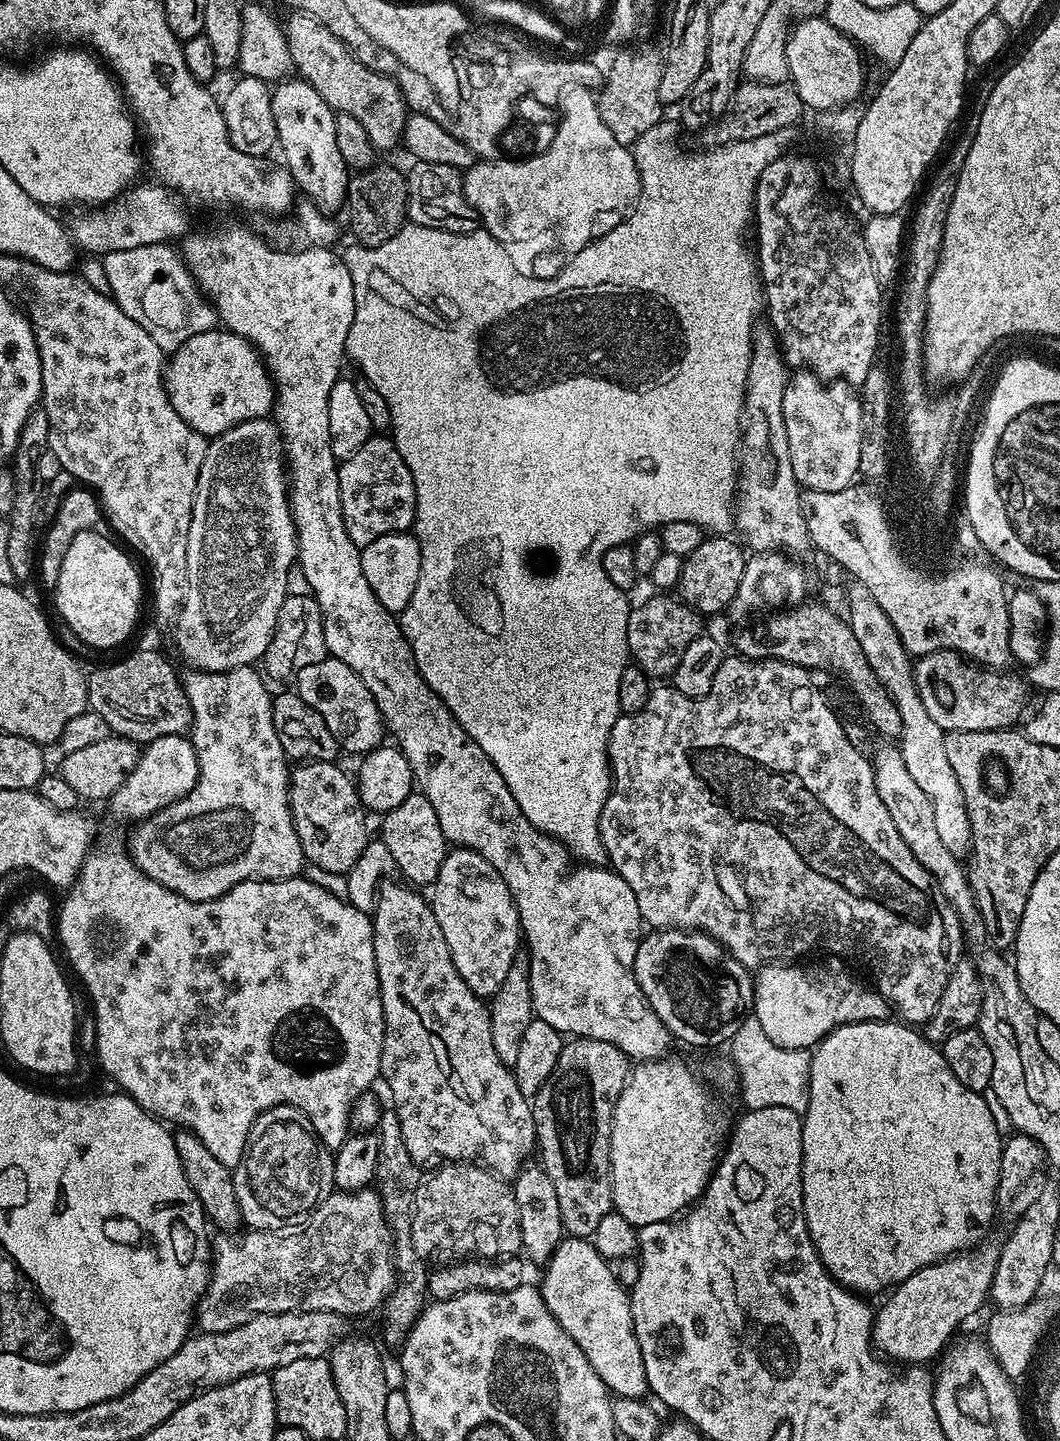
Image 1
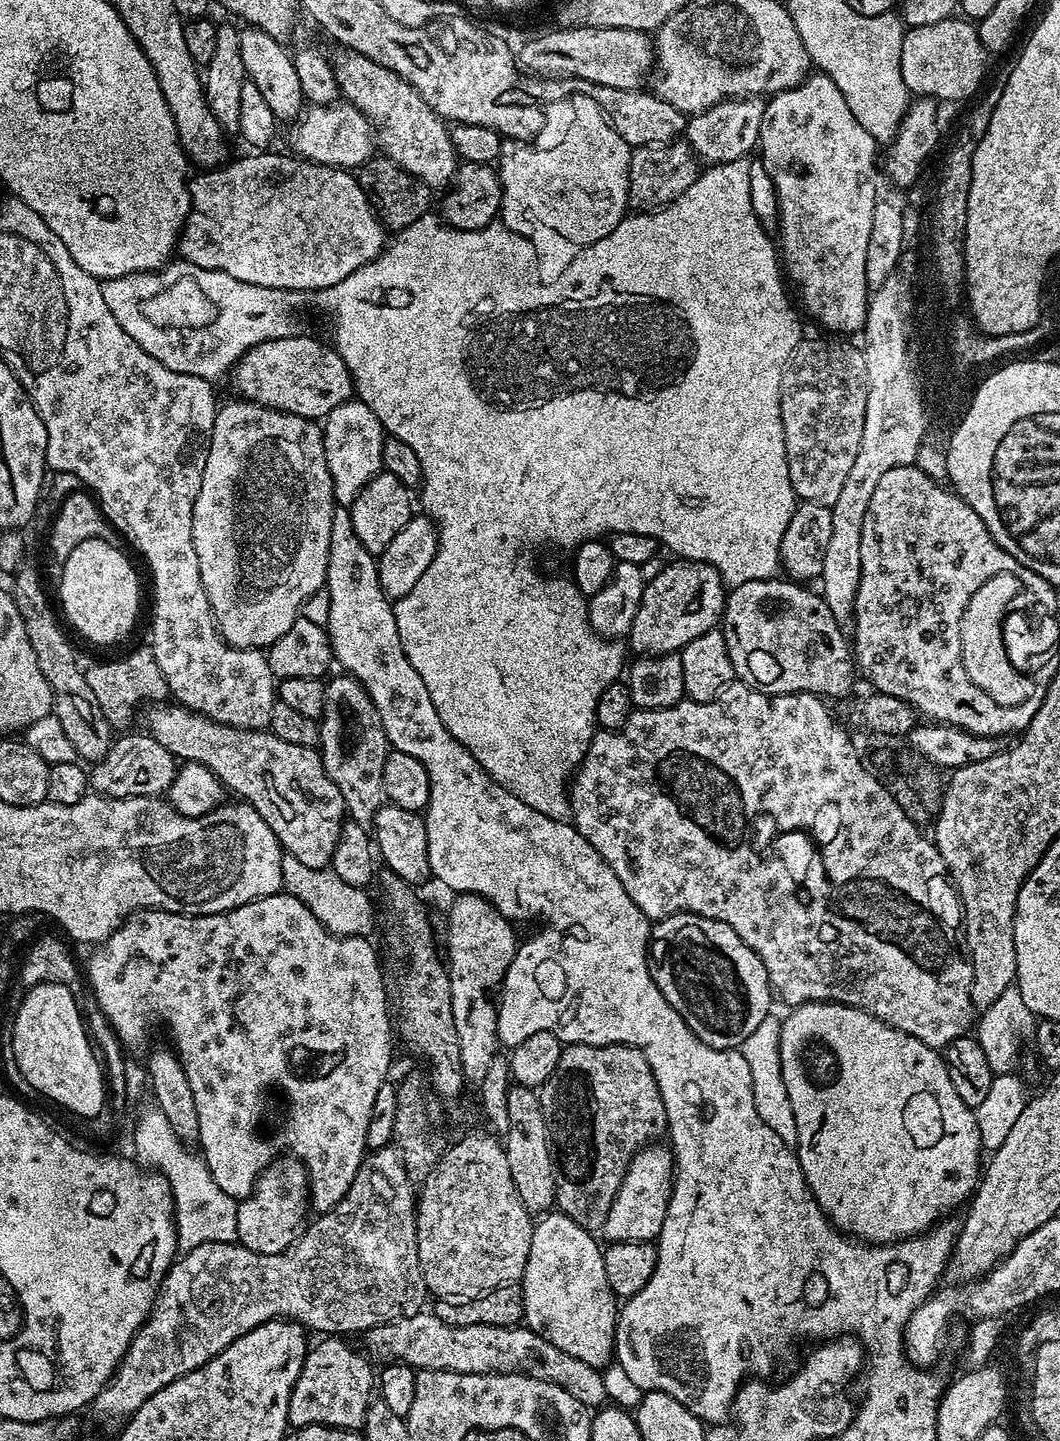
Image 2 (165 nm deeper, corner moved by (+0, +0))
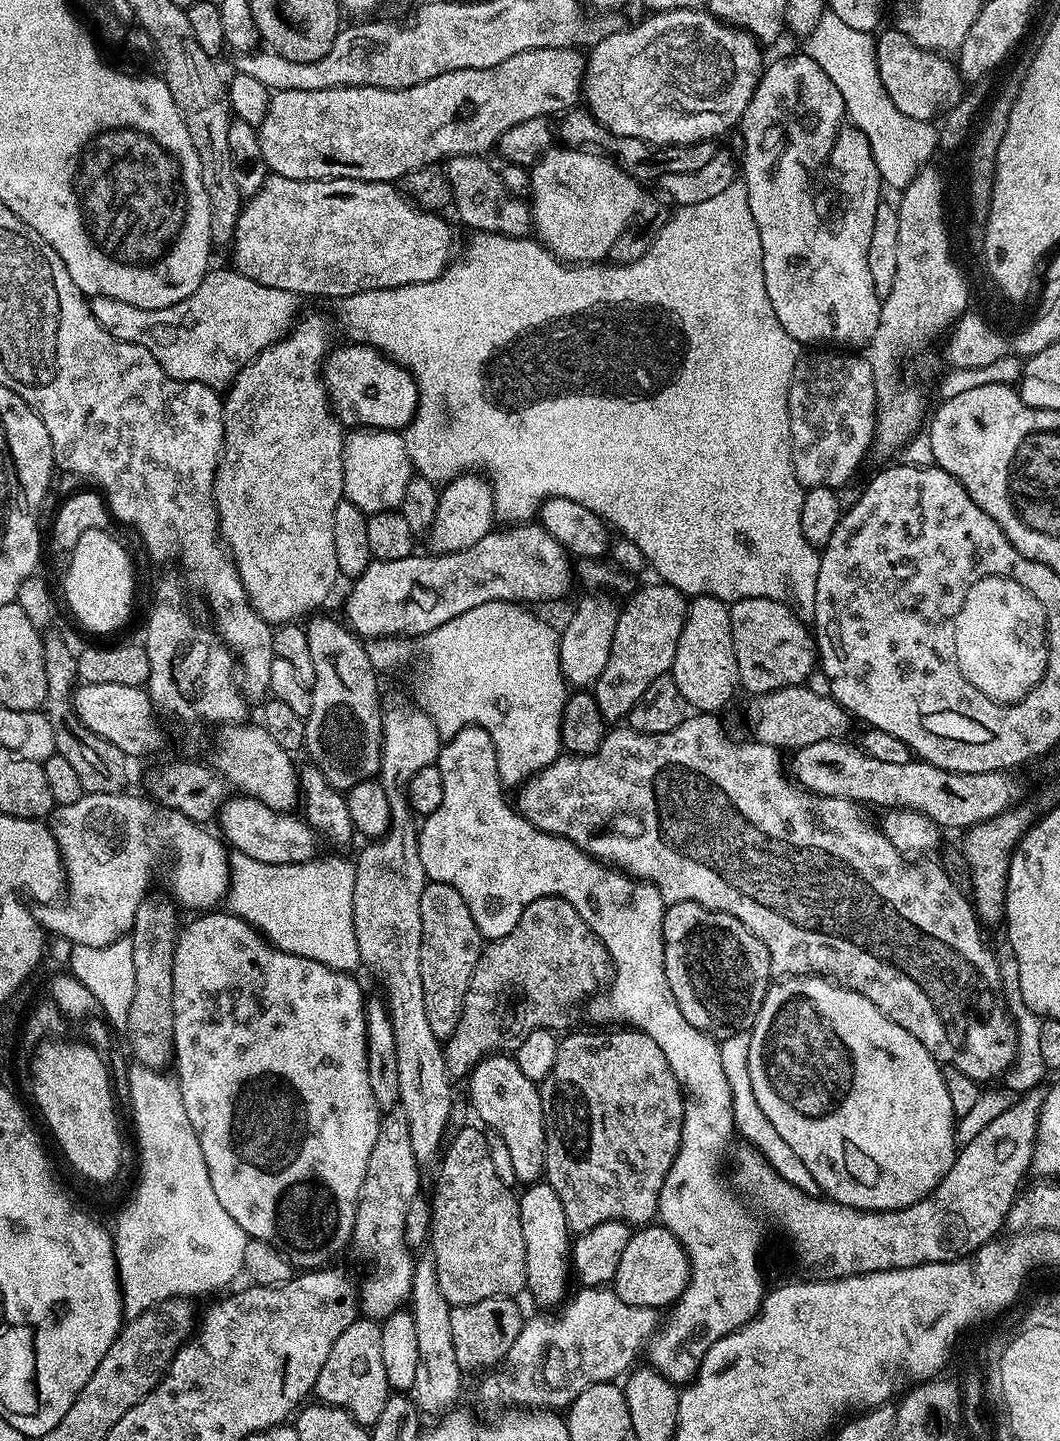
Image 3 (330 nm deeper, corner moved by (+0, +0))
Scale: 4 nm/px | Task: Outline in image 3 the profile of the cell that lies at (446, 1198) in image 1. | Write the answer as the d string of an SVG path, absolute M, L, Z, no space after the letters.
M479 1127L476 1128L464 1128L456 1137L453 1135L447 1141L442 1152L443 1159L438 1164L440 1173L436 1176L436 1193L431 1193L430 1196L430 1255L436 1262L438 1286L442 1286L446 1302L453 1306L482 1302L482 1298L495 1296L515 1297L516 1292L525 1291L528 1282L526 1238L522 1238L522 1218L517 1193L512 1193L513 1189L498 1178L494 1162L490 1162L488 1137Z

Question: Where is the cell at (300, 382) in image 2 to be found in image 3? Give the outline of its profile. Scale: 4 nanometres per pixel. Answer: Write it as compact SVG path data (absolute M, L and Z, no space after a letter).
M347 342L341 348L333 347L322 361L322 379L328 387L328 398L341 424L362 428L390 428L403 430L414 418L416 407L420 402L420 391L412 373L407 368L385 356L383 352L368 344Z

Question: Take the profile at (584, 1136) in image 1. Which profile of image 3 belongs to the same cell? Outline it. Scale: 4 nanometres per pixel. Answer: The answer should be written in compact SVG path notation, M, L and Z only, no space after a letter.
M620 1030L620 1031L624 1031L624 1032L576 1032L576 1031L573 1031L573 1032L572 1032L572 1033L571 1033L571 1034L568 1034L568 1035L572 1035L572 1034L573 1034L573 1036L568 1036L568 1037L566 1037L566 1038L565 1038L565 1037L563 1037L563 1039L561 1039L561 1040L560 1040L560 1049L559 1049L559 1050L558 1050L558 1058L557 1058L557 1059L556 1059L556 1061L555 1061L555 1062L554 1062L554 1070L550 1070L550 1074L549 1074L549 1075L548 1075L548 1077L546 1077L546 1079L544 1079L544 1081L543 1081L543 1082L542 1082L542 1083L541 1083L541 1084L540 1084L540 1085L539 1085L539 1090L540 1090L540 1097L541 1097L541 1098L542 1098L542 1110L543 1110L543 1111L544 1111L544 1129L545 1129L545 1130L546 1130L546 1158L545 1158L545 1159L544 1159L544 1176L545 1176L545 1177L546 1177L546 1182L547 1182L547 1183L548 1183L548 1184L549 1184L549 1186L551 1186L551 1187L552 1187L552 1189L553 1189L553 1190L554 1190L554 1194L558 1194L558 1202L562 1202L562 1210L563 1210L563 1211L564 1211L564 1213L565 1213L565 1214L566 1214L566 1222L567 1222L567 1223L568 1223L568 1226L569 1226L569 1229L571 1229L571 1231L572 1231L572 1232L573 1232L573 1233L576 1233L576 1234L579 1234L579 1233L582 1233L582 1232L585 1232L585 1231L586 1231L586 1230L594 1230L594 1226L602 1226L602 1222L610 1222L610 1221L611 1221L611 1220L623 1220L623 1221L624 1221L624 1223L625 1223L625 1224L627 1224L627 1225L629 1225L629 1226L644 1226L644 1225L647 1225L647 1224L648 1224L648 1223L649 1223L649 1222L652 1222L652 1221L655 1221L655 1220L656 1220L656 1219L657 1219L657 1216L658 1216L658 1213L659 1213L659 1210L660 1210L660 1195L661 1195L661 1194L662 1194L662 1186L663 1186L663 1185L664 1185L664 1183L665 1183L665 1182L666 1182L666 1174L670 1174L670 1166L671 1166L671 1165L672 1165L672 1163L673 1163L673 1162L674 1162L674 1158L675 1158L675 1157L676 1157L676 1155L677 1155L677 1154L678 1154L678 1150L679 1150L679 1149L680 1149L680 1143L681 1143L681 1142L682 1142L682 1126L683 1126L683 1125L684 1125L684 1091L683 1091L683 1090L682 1090L682 1089L681 1089L681 1088L680 1088L680 1083L679 1083L679 1082L678 1082L678 1078L677 1078L677 1077L676 1077L676 1075L675 1075L675 1074L674 1074L674 1070L670 1070L670 1062L666 1062L666 1054L662 1054L662 1049L660 1049L660 1047L658 1047L658 1042L654 1042L654 1038L650 1038L650 1037L649 1037L649 1036L647 1036L647 1034L645 1034L645 1033L644 1033L644 1032L638 1032L638 1031L635 1031L635 1030Z

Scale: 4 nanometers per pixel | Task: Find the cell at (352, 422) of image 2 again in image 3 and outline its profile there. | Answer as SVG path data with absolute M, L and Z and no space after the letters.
M353 427L344 438L344 495L365 514L390 512L401 507L406 488L414 477L412 460L408 457L406 442L399 431L390 428Z

